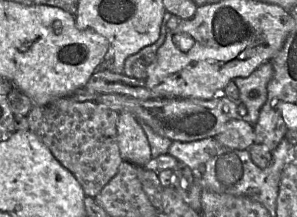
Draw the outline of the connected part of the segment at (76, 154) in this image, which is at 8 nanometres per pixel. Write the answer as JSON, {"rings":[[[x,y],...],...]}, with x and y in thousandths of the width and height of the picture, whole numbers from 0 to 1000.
{"rings":[[[192,456],[148,488],[111,488],[91,530],[98,599],[175,700],[276,857],[290,903],[323,903],[391,806],[414,733],[394,659],[401,516],[320,465]]]}

